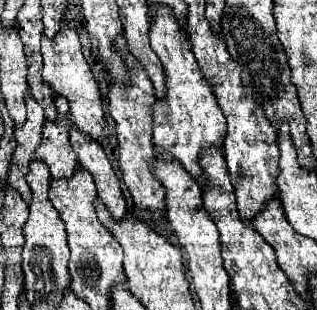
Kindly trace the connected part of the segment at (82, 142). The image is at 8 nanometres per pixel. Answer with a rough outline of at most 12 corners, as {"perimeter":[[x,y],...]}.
{"perimeter":[[71,126],[77,162],[115,218],[127,212],[117,174],[99,142]]}

